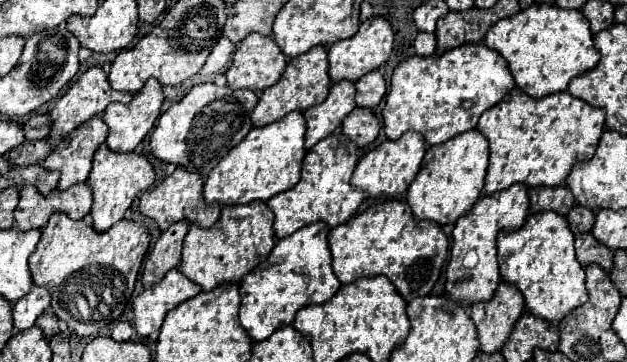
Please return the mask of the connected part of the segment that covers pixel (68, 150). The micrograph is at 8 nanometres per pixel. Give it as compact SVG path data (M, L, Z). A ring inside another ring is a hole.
M95 115L51 151L51 155L43 161L43 167L61 171L57 189L69 189L79 181L87 181L93 153L107 139L107 133L109 129L103 117Z

